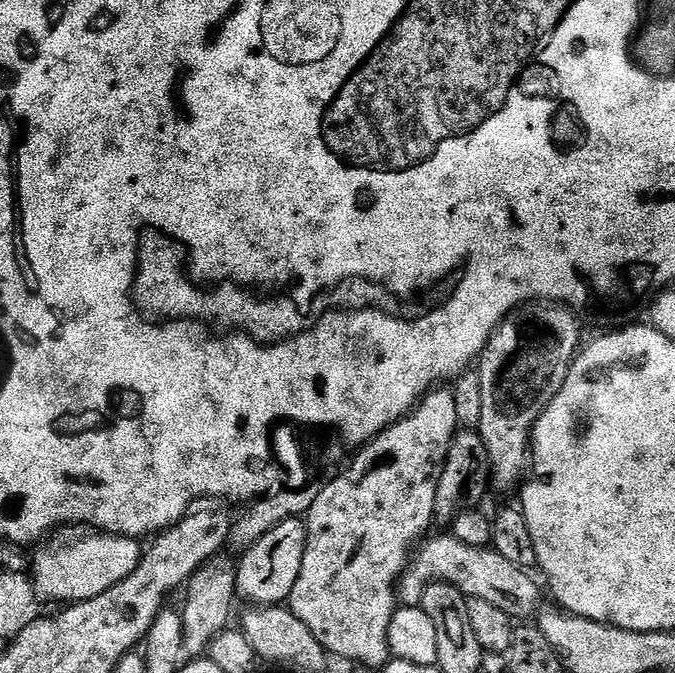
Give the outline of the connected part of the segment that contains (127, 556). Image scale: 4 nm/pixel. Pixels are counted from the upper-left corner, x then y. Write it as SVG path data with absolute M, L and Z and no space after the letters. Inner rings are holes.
M107 534L88 535L92 536L80 536L77 540L68 541L49 539L40 546L45 548L35 549L37 552L32 560L30 556L30 579L41 601L61 600L59 603L67 606L98 598L98 594L110 590L110 586L118 586L118 582L125 580L135 570L142 555L139 539ZM92 556L101 556L100 565L93 572Z

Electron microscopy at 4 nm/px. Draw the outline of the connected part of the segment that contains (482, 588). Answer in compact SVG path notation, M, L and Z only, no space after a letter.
M453 534L431 536L415 549L398 581L398 600L401 605L419 605L423 592L431 584L446 583L456 587L468 600L490 602L490 606L498 606L498 610L510 617L537 615L541 607L540 588L531 580L532 576L527 571L502 558L492 546L472 547L460 542Z

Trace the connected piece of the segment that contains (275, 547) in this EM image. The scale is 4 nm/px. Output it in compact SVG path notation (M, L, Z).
M300 518L286 519L266 532L239 557L240 562L235 567L236 594L259 607L275 607L285 603L301 570L306 536L307 525Z

